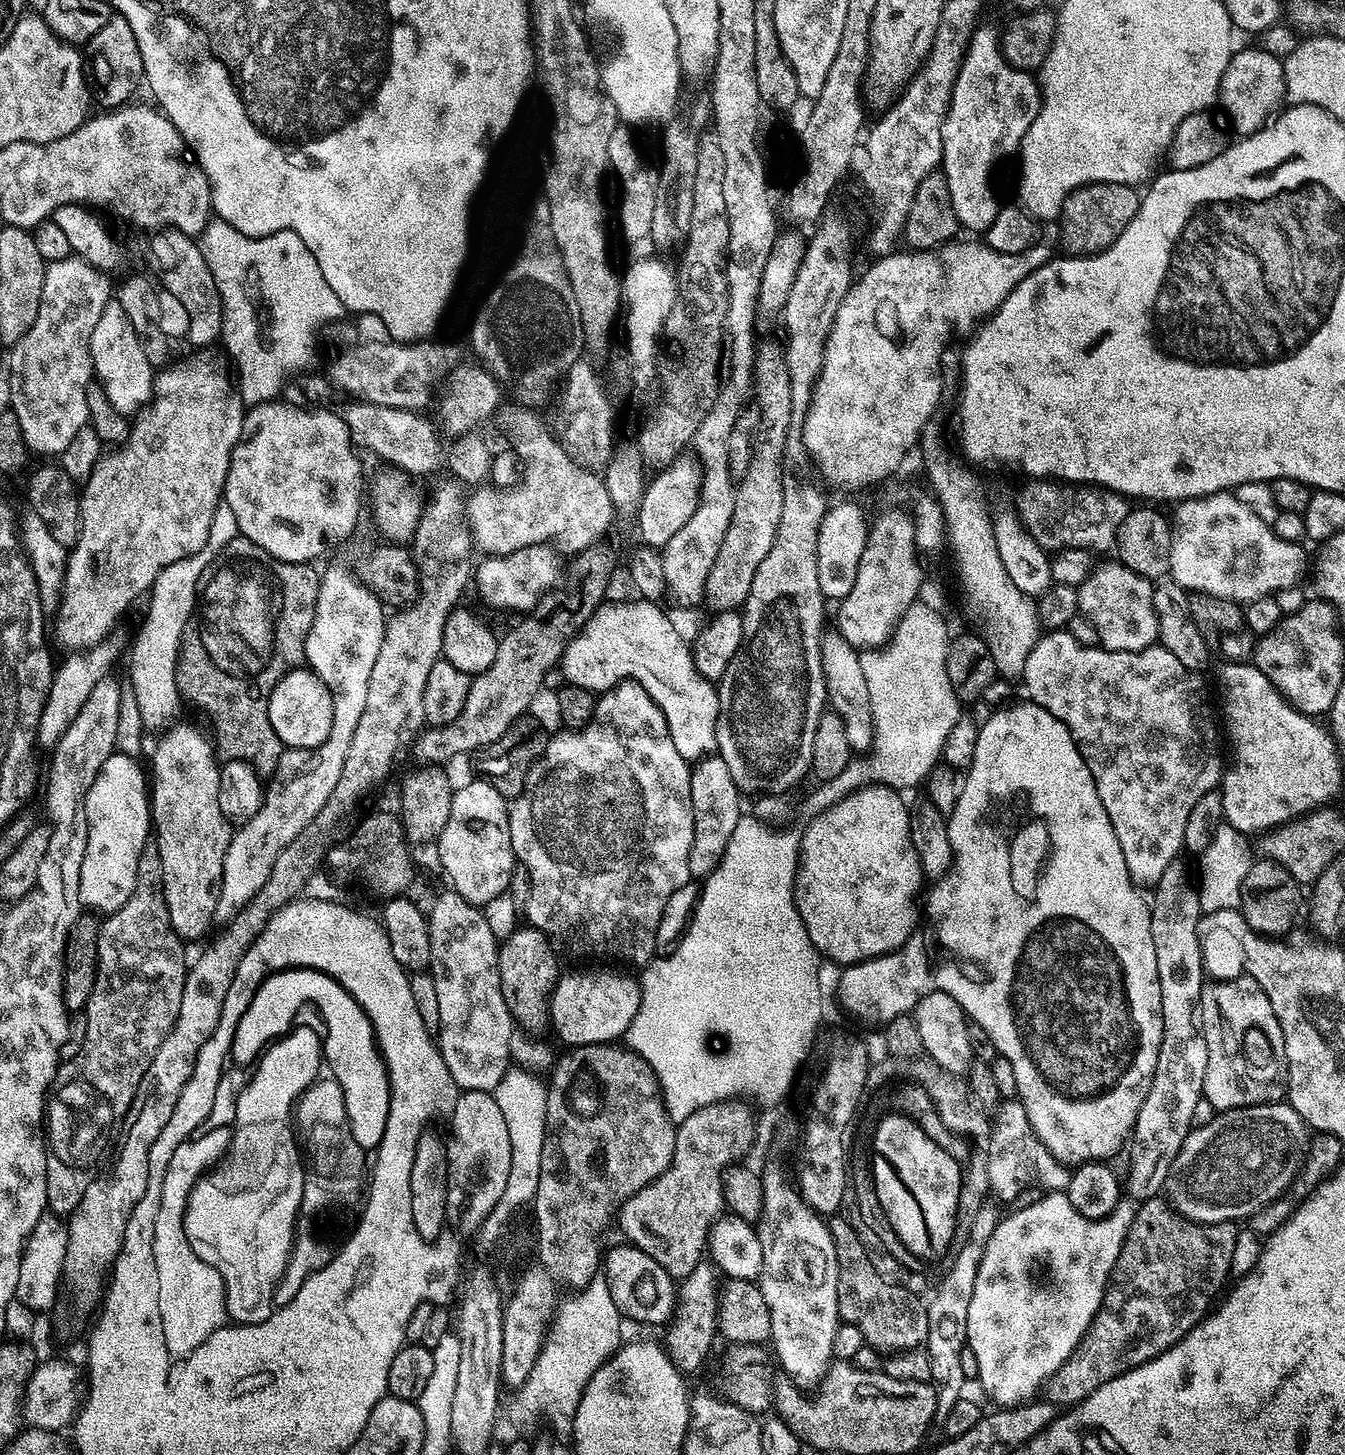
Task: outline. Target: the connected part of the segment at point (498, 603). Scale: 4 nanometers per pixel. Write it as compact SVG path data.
M551 543L534 544L520 550L514 550L505 556L493 556L491 554L483 557L484 561L477 563L474 568L474 586L480 590L481 596L498 608L509 608L512 612L527 613L535 608L547 592L553 591L560 580L561 553Z

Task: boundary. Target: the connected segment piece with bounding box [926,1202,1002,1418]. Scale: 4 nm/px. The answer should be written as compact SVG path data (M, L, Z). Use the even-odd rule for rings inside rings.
M989 1202L978 1210L974 1222L970 1225L970 1238L966 1238L966 1246L956 1248L951 1257L952 1265L948 1273L940 1280L932 1301L927 1301L928 1310L928 1365L932 1371L931 1383L934 1385L936 1394L936 1415L943 1418L950 1413L957 1397L965 1390L966 1381L962 1374L962 1350L968 1342L966 1334L966 1314L970 1314L970 1297L974 1294L974 1278L978 1278L978 1270L982 1262L982 1254L986 1250L986 1242L994 1234L994 1230L1000 1225L1002 1212Z

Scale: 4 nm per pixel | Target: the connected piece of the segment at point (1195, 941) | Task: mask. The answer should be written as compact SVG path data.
M1177 858L1170 862L1170 866L1166 866L1166 870L1162 870L1162 878L1157 880L1154 885L1156 897L1151 897L1150 907L1152 909L1152 921L1150 922L1150 934L1154 938L1154 955L1158 957L1158 986L1162 986L1162 1046L1158 1050L1158 1066L1154 1070L1152 1079L1148 1082L1148 1093L1142 1102L1142 1106L1138 1110L1138 1118L1136 1119L1136 1126L1134 1129L1134 1137L1136 1136L1136 1145L1132 1148L1132 1161L1128 1164L1128 1180L1126 1176L1126 1188L1128 1188L1131 1197L1143 1202L1151 1198L1151 1196L1158 1196L1164 1192L1164 1183L1168 1180L1168 1171L1174 1162L1174 1158L1178 1158L1178 1150L1182 1150L1182 1142L1188 1137L1189 1132L1194 1127L1196 1118L1196 1107L1198 1102L1204 1095L1204 1079L1206 1078L1206 1038L1204 1037L1204 1027L1202 1026L1202 1014L1200 1013L1200 995L1206 983L1206 973L1204 970L1204 959L1202 958L1202 950L1200 949L1200 935L1198 934L1198 926L1202 919L1200 910L1200 893L1194 887L1194 880L1188 877L1188 872L1184 869L1183 859Z

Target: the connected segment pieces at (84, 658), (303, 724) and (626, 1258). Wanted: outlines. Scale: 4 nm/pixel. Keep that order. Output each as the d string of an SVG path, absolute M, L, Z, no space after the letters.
M108 642L95 644L86 652L73 652L67 655L64 658L66 660L61 664L59 661L58 667L52 673L52 685L48 691L44 709L38 718L35 743L39 747L41 745L45 750L55 748L62 734L66 734L70 722L78 718L78 710L82 710L82 702L86 702L86 698L90 696L90 690L94 690L98 682L109 677L108 670L116 658L116 652L110 645L111 643Z
M307 667L287 672L270 694L270 726L287 748L316 748L330 732L331 694L319 677Z
M629 1244L621 1245L609 1252L607 1249L602 1260L602 1274L607 1278L611 1298L621 1317L627 1321L665 1325L673 1317L678 1302L675 1280L645 1251Z

